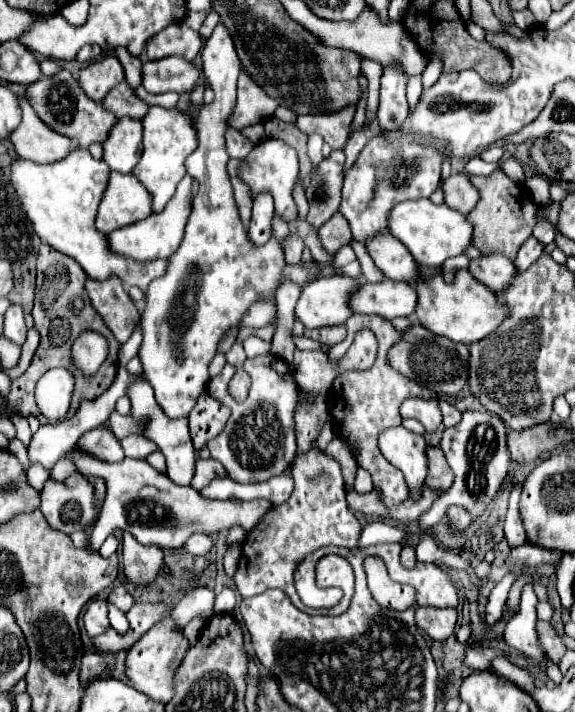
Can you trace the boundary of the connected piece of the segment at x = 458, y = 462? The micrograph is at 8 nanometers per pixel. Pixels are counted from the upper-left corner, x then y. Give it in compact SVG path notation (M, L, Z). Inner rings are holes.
M488 411L462 413L462 421L456 427L444 431L440 447L456 479L454 485L440 497L440 501L420 517L420 533L428 533L430 527L434 527L444 517L446 507L452 503L466 507L474 519L480 517L482 511L488 507L490 499L494 497L494 493L498 491L498 487L502 485L510 467L510 459L506 451L506 427L502 419L498 419Z

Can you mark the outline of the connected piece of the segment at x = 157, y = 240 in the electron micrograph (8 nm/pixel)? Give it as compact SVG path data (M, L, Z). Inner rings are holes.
M186 175L180 181L174 197L168 201L168 205L160 213L152 213L150 217L146 217L142 221L136 221L132 225L126 225L126 227L120 227L120 229L108 233L110 251L116 253L116 255L134 259L138 263L154 261L154 259L160 259L160 257L170 257L182 241L184 225L186 225L188 215L190 215L190 185L192 185L192 177Z

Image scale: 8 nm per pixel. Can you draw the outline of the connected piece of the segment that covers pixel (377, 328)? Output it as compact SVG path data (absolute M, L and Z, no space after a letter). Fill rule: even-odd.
M352 315L348 321L346 321L346 327L348 327L348 337L330 347L328 349L328 355L330 359L338 361L348 345L352 343L354 335L360 331L360 329L370 329L376 339L378 339L378 357L376 357L376 363L368 369L368 373L358 373L358 371L346 371L342 373L336 381L334 381L334 387L328 391L328 403L330 403L330 415L334 417L336 421L336 427L338 427L338 435L348 443L356 443L360 447L360 457L358 457L358 465L364 467L366 471L370 471L372 475L372 481L374 481L374 487L378 487L382 491L382 497L384 497L384 503L388 507L404 501L408 497L408 483L402 475L402 471L398 471L396 467L392 467L382 455L378 457L378 435L382 433L382 429L386 427L394 427L394 425L400 425L402 417L400 417L400 405L404 399L408 397L436 397L432 391L420 387L418 383L406 379L404 375L398 375L386 361L386 353L388 349L402 337L400 331L396 331L386 319L378 317L378 315Z

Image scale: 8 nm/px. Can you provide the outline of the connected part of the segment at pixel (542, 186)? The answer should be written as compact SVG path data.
M535 174L532 178L526 180L525 185L536 204L545 202L551 198L549 182L541 176Z

